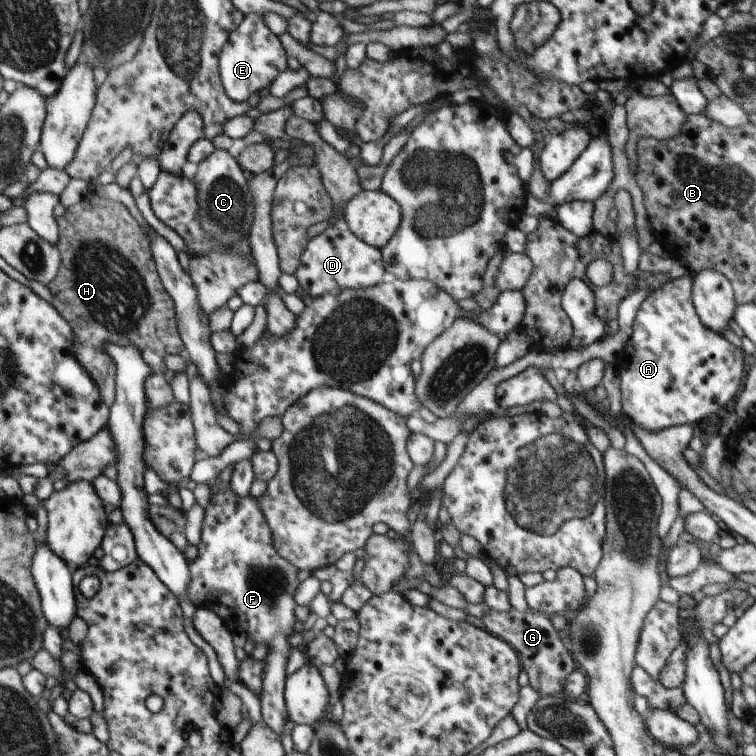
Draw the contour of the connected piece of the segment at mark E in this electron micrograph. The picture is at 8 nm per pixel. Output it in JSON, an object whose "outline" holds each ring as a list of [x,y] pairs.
{"outline":[[[248,14],[241,24],[230,34],[219,58],[221,86],[230,100],[246,102],[256,92],[266,93],[276,77],[288,70],[288,55],[281,40],[266,26],[264,16]]]}

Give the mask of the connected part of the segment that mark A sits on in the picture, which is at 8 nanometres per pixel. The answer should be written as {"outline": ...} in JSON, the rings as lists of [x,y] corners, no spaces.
{"outline":[[[692,274],[670,279],[660,288],[649,293],[636,312],[632,336],[623,348],[624,360],[616,357],[615,368],[620,372],[622,414],[636,426],[656,432],[676,425],[699,424],[711,414],[720,414],[736,400],[746,370],[745,353],[720,334],[706,328],[696,312],[692,300]]]}

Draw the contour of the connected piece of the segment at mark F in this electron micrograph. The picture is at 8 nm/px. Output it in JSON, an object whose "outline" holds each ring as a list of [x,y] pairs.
{"outline":[[[230,484],[218,492],[211,492],[210,503],[204,508],[204,524],[197,549],[196,560],[188,562],[188,600],[197,609],[214,612],[231,632],[243,628],[248,641],[256,646],[267,646],[259,696],[261,714],[264,722],[281,737],[284,724],[289,720],[284,696],[286,667],[292,649],[288,637],[296,633],[294,624],[298,619],[294,594],[300,586],[300,570],[276,552],[274,536],[258,506],[258,498],[250,494],[236,496]]]}

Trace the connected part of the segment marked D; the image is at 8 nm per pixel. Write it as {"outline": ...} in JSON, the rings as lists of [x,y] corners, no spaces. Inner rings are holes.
{"outline":[[[338,222],[321,234],[311,238],[302,252],[295,276],[300,290],[308,291],[305,297],[318,300],[332,291],[366,290],[377,285],[384,276],[384,260],[380,249],[374,248],[354,236],[346,224]]]}

